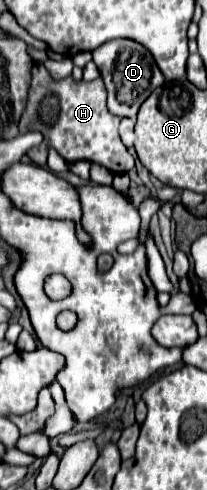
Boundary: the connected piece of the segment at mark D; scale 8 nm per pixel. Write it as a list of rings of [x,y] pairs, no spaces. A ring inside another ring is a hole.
[[[130,38],[110,40],[110,42],[102,44],[100,48],[96,48],[92,52],[92,56],[94,56],[94,64],[98,66],[100,76],[108,88],[108,110],[120,118],[122,116],[136,118],[140,104],[152,94],[154,88],[158,88],[164,82],[164,76],[162,76],[160,68],[156,66],[152,54],[138,42],[132,42]]]

